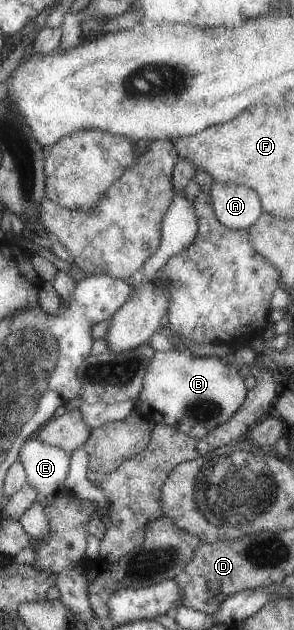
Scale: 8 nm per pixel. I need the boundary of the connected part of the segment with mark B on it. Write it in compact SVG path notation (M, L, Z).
M177 351L154 352L146 366L137 400L134 400L134 413L154 424L166 424L194 440L203 437L227 422L243 406L247 390L237 374L238 366L234 365L214 356L192 357Z

